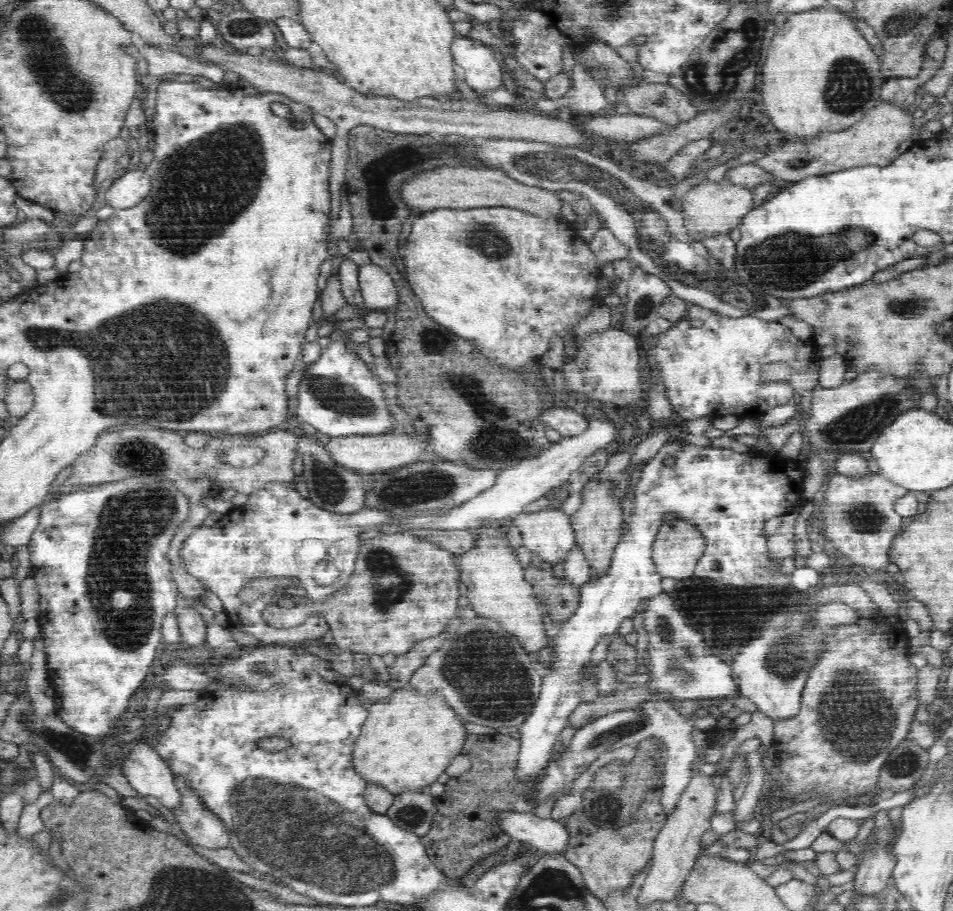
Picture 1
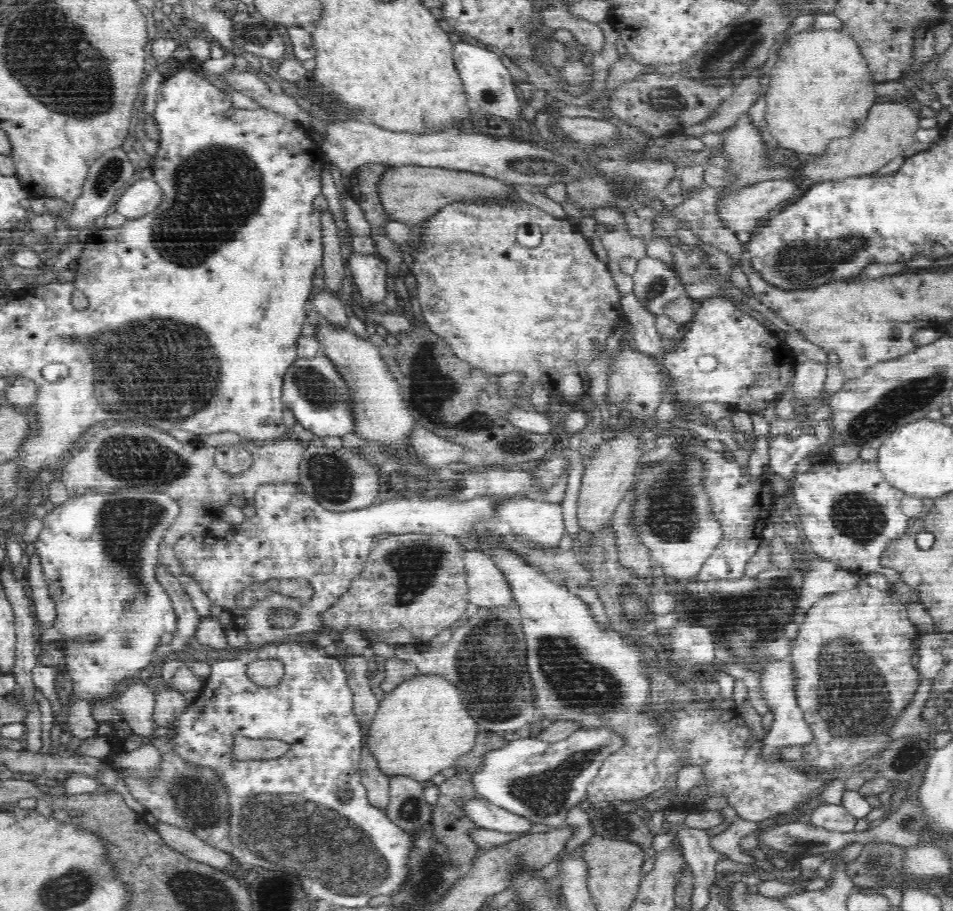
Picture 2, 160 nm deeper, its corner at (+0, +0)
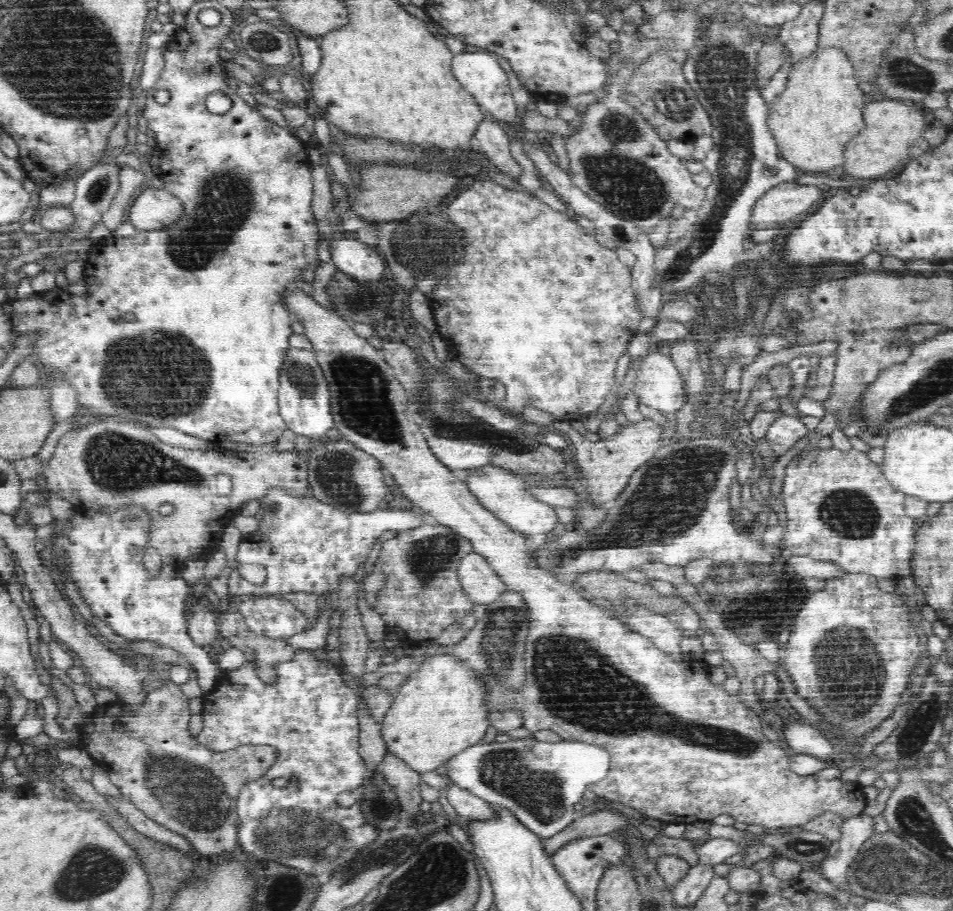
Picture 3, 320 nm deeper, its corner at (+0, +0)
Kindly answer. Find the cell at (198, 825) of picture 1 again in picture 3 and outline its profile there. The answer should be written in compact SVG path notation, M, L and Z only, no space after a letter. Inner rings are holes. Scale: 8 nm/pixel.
M169 679L150 691L135 710L123 705L98 708L80 728L80 748L88 752L96 765L108 773L112 784L117 786L121 794L128 797L136 808L164 828L186 838L193 854L234 856L234 848L238 846L236 802L239 790L244 783L262 776L278 758L278 751L268 744L242 744L236 749L221 753L204 747L188 731L188 722L192 716L188 699L178 684ZM122 716L127 718L125 724Z

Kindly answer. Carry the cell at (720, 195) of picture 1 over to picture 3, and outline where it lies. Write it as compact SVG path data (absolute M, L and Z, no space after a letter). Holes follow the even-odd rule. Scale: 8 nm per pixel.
M784 182L758 198L752 210L750 228L775 228L808 213L824 196L823 187Z

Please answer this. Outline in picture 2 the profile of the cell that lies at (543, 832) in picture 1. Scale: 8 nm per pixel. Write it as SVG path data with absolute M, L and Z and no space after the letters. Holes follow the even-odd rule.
M485 798L468 800L464 804L464 812L470 819L481 825L482 828L508 832L508 834L528 832L533 825L527 818L496 806Z

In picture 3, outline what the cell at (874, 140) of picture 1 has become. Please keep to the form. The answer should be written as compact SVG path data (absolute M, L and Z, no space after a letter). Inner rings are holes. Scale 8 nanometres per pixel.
M880 99L866 106L864 112L864 128L852 141L847 142L843 149L843 162L846 174L854 176L856 181L877 178L909 156L909 150L924 132L924 117L921 106L901 100Z

